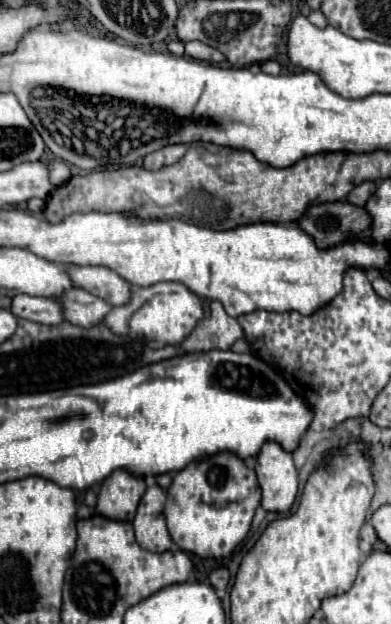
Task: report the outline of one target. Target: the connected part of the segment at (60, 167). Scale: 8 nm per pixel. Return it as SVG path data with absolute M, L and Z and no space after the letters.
M54 160L54 162L52 162L52 172L50 172L50 182L58 188L58 186L62 186L64 182L68 182L70 178L72 178L70 166L68 166L64 160Z

